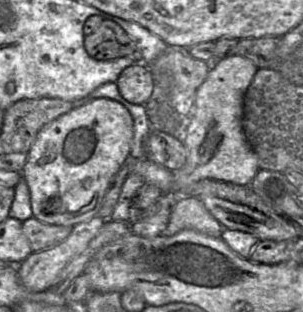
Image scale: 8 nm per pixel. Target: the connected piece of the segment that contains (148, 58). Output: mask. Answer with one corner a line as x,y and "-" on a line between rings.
116,16
108,20
116,22
128,33
141,52
142,63
147,67
169,47
159,36
153,34
136,22

